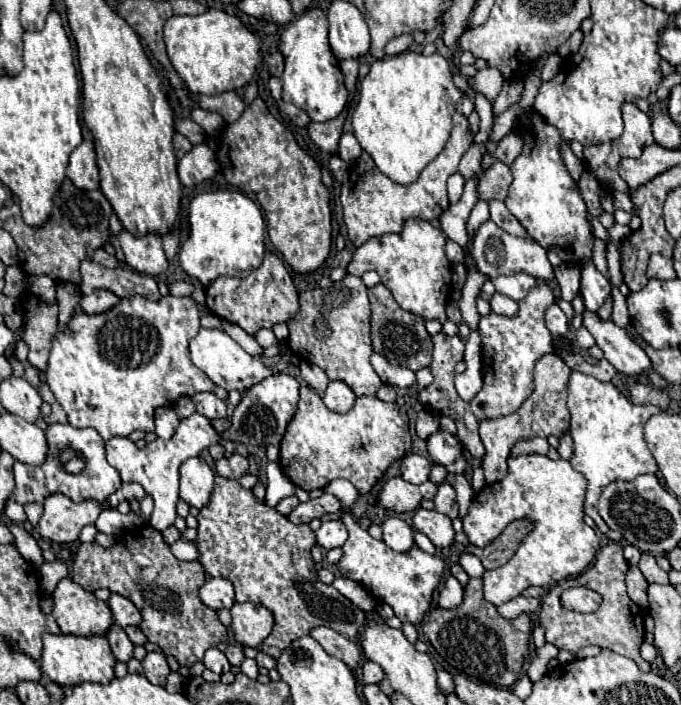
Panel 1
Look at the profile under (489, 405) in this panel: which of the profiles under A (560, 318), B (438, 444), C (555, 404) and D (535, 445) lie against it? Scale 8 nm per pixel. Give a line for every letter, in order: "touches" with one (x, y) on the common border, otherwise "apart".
A: touches (544, 321)
B: apart
C: touches (526, 397)
D: apart

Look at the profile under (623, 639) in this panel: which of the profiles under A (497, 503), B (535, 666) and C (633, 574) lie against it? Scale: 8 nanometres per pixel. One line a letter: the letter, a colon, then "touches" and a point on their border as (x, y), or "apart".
A: touches (578, 573)
B: touches (553, 645)
C: touches (629, 595)

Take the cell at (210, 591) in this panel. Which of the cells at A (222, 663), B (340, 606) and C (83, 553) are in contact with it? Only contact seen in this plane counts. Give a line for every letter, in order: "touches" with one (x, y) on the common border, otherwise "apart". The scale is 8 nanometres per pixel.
A: apart
B: touches (229, 581)
C: touches (201, 598)

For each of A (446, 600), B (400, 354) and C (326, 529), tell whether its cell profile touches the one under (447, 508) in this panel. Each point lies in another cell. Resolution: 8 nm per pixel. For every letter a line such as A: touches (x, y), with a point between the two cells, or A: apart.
A: apart
B: apart
C: apart

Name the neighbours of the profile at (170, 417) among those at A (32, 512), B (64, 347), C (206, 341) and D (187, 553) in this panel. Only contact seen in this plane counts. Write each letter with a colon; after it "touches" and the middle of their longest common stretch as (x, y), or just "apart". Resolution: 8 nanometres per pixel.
A: apart
B: touches (154, 413)
C: apart
D: apart

